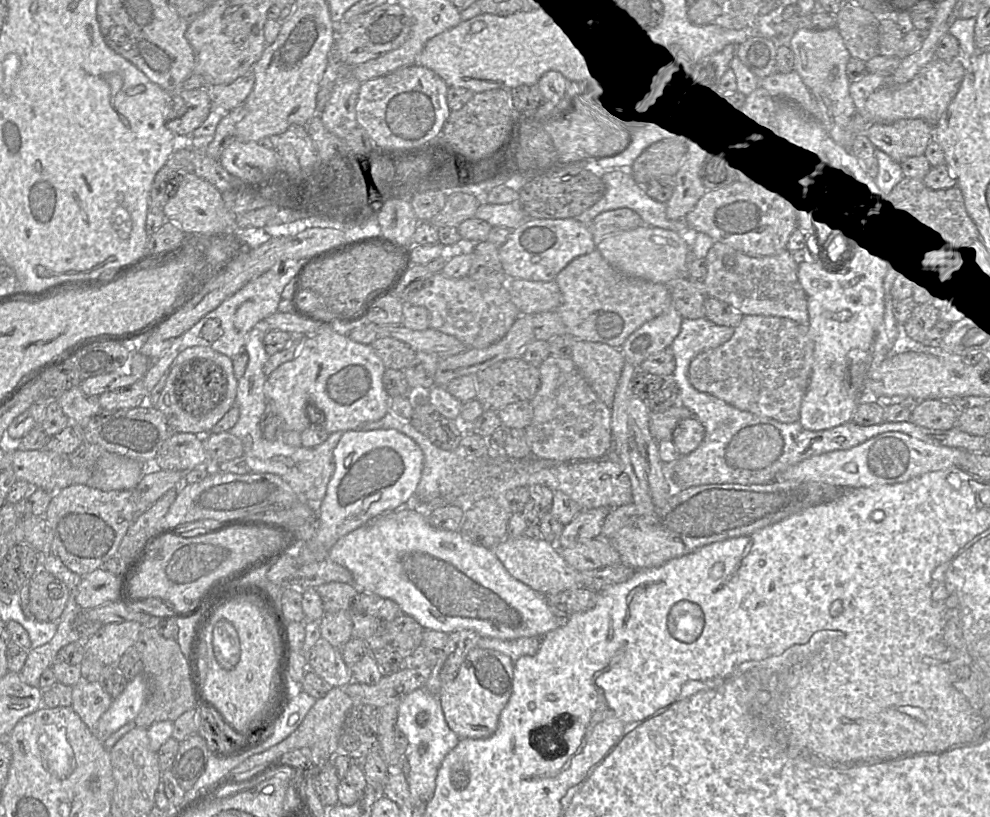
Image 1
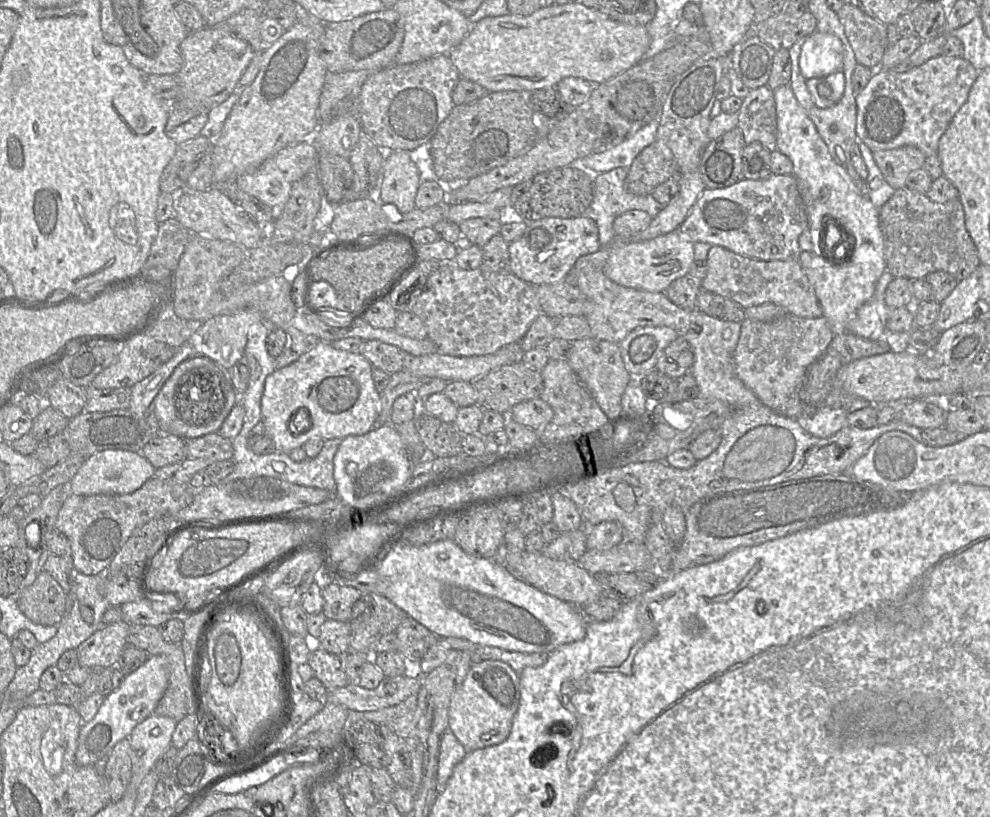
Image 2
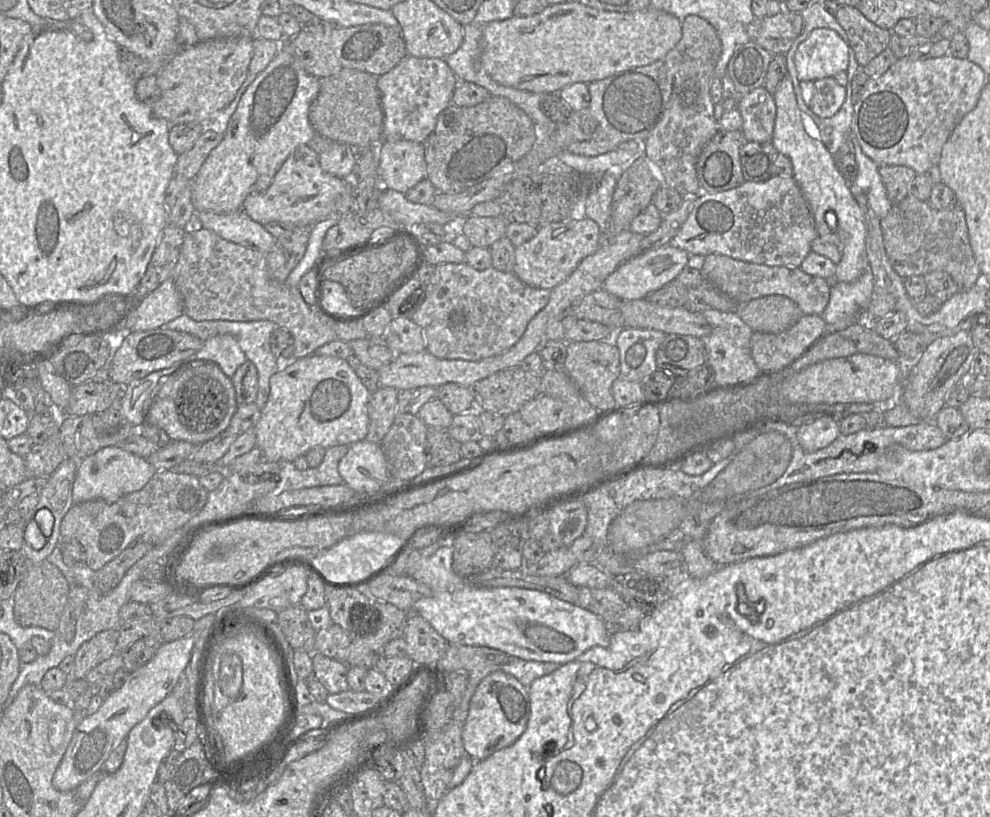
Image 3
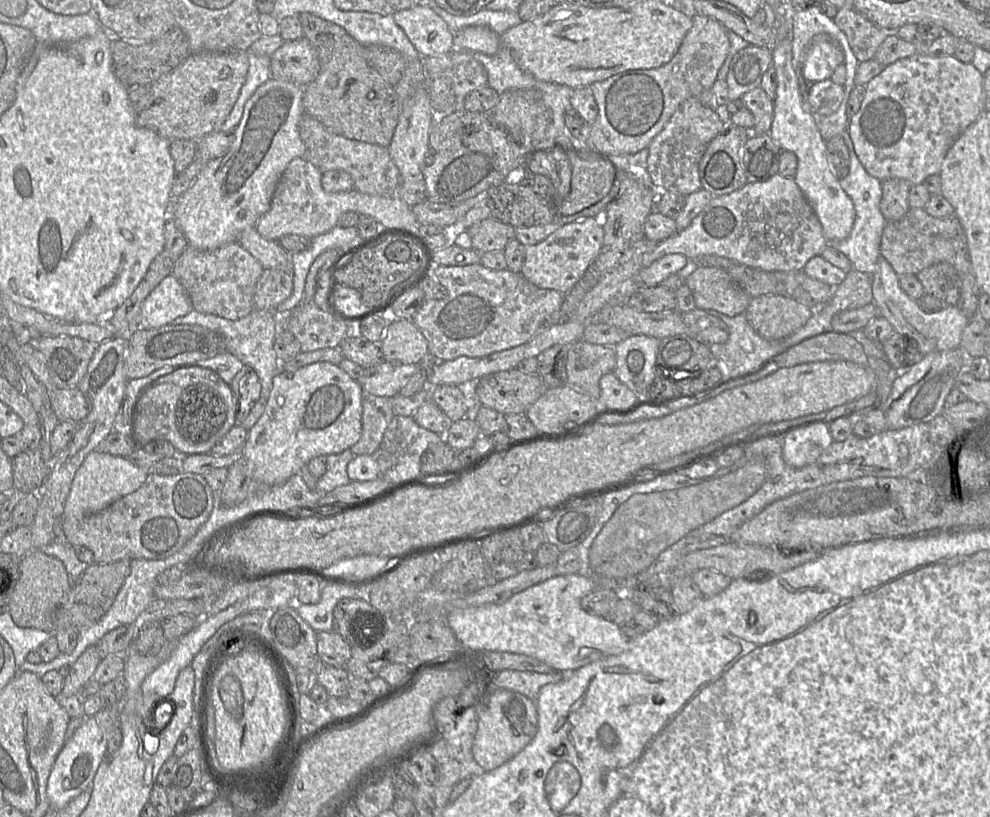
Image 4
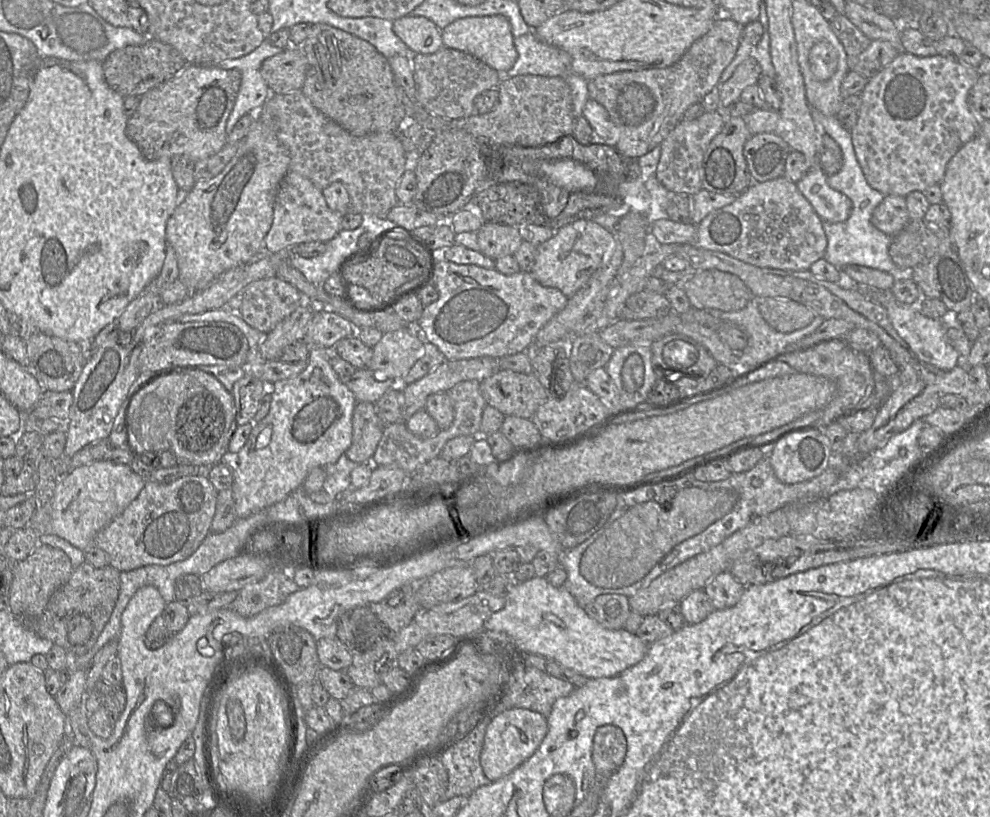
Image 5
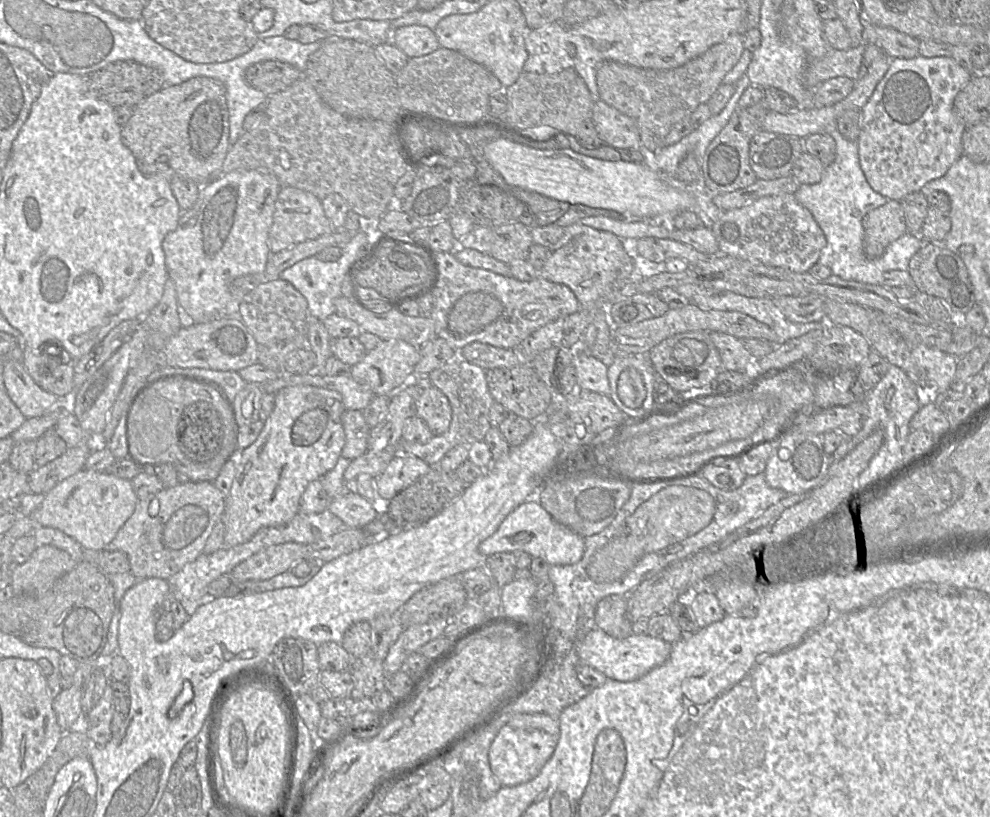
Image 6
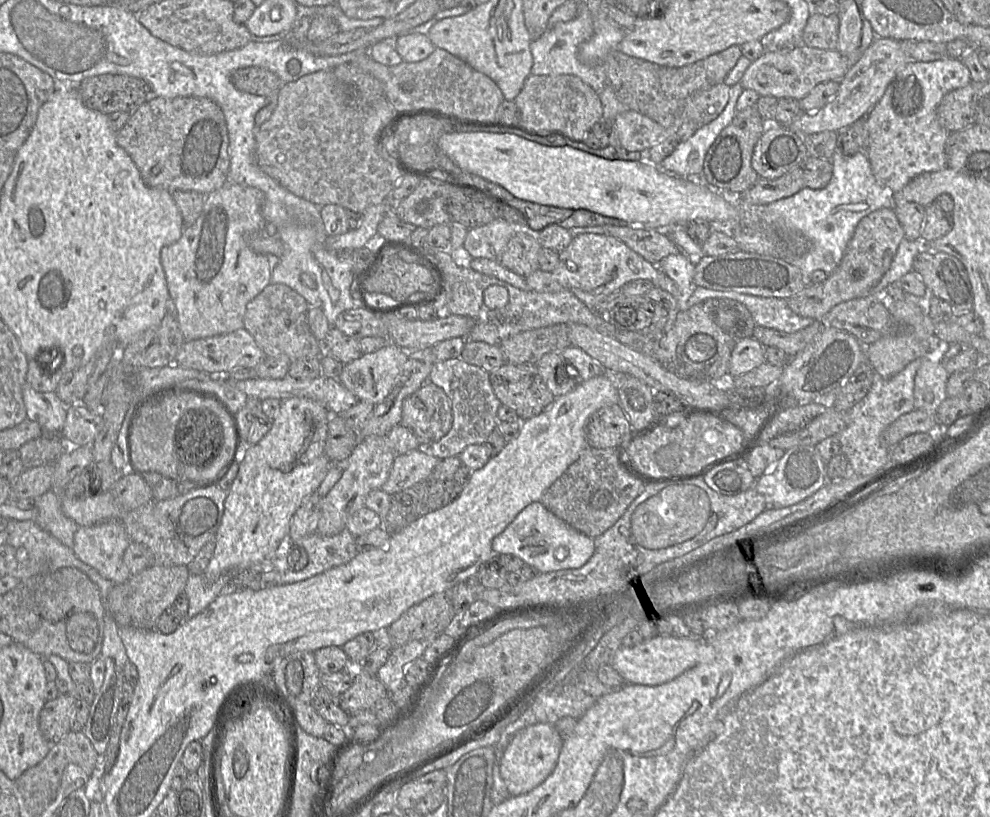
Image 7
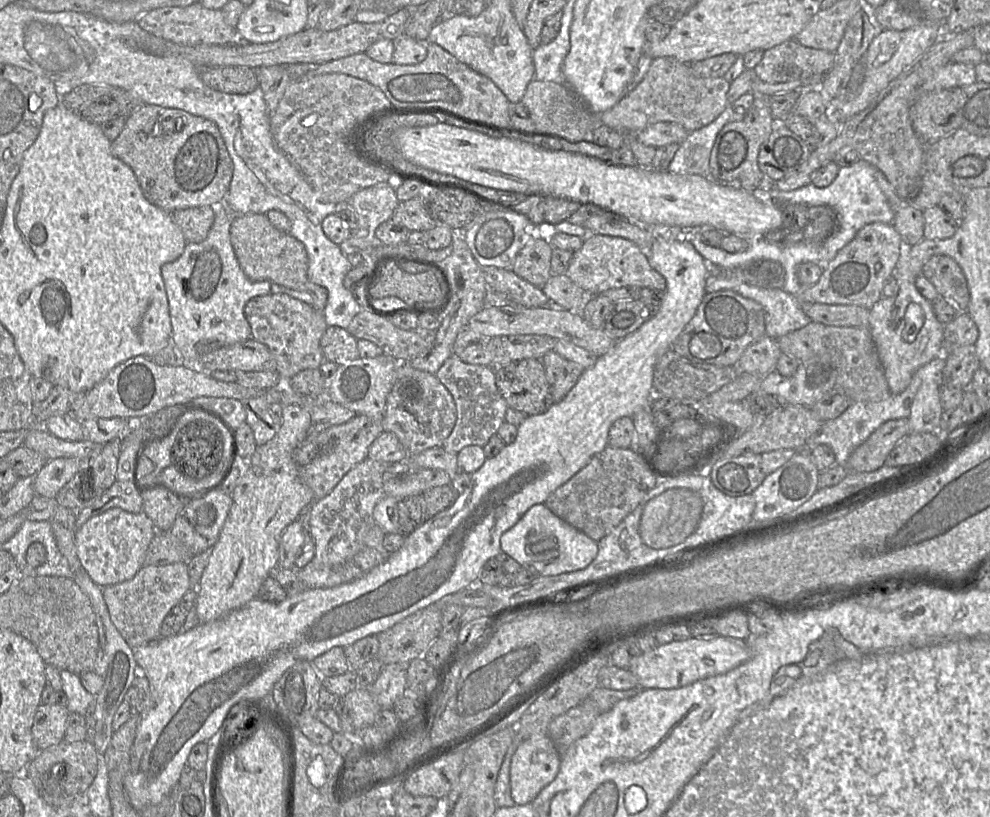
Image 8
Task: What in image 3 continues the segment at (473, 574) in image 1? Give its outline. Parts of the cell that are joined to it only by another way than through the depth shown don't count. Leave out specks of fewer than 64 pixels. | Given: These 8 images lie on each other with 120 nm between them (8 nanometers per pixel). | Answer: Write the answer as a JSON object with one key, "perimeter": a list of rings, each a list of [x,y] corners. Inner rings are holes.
{"perimeter":[[[445,543],[433,555],[418,562],[418,567],[411,576],[430,587],[432,591],[430,596],[420,598],[414,603],[413,612],[427,620],[449,644],[484,646],[500,650],[522,660],[553,662],[559,665],[575,660],[594,646],[609,644],[610,634],[606,629],[605,621],[598,615],[538,590],[474,586],[467,578],[463,578],[453,571],[452,559],[451,544]]]}

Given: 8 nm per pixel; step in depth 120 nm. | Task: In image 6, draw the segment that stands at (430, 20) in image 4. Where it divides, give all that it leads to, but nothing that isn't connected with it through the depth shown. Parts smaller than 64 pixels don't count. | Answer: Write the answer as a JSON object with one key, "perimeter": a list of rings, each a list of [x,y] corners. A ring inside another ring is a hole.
{"perimeter":[[[410,25],[390,32],[390,42],[407,57],[416,58],[431,54],[441,46],[435,32],[426,26]]]}

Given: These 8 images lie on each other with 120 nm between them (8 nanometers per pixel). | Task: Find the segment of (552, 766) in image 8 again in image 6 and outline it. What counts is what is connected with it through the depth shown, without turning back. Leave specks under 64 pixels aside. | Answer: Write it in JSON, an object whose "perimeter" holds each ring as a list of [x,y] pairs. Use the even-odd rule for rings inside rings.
{"perimeter":[[[542,713],[515,714],[492,742],[488,759],[502,787],[513,787],[535,778],[552,756],[560,737],[558,720]]]}

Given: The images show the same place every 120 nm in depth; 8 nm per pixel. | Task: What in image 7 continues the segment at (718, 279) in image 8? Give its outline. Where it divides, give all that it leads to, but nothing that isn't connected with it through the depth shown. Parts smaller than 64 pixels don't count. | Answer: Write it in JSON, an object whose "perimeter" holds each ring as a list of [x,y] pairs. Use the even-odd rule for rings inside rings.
{"perimeter":[[[697,287],[687,302],[692,307],[711,298],[727,298],[743,304],[751,313],[756,325],[786,333],[795,333],[813,324],[814,319],[794,313],[786,299],[759,297],[732,291]]]}

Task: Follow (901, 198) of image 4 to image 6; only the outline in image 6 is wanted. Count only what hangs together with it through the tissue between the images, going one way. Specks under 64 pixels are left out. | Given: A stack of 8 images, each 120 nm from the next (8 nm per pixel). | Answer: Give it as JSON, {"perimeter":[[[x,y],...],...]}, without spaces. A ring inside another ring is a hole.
{"perimeter":[[[888,200],[869,211],[863,217],[862,225],[863,250],[869,259],[882,256],[889,244],[907,233],[904,211],[897,200]]]}

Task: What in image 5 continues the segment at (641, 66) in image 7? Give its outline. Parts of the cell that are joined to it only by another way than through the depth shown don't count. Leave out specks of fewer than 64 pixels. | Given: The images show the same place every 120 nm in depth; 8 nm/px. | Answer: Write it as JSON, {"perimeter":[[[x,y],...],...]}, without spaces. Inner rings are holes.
{"perimeter":[[[719,16],[711,29],[669,67],[617,72],[588,80],[590,99],[607,110],[620,131],[615,145],[620,155],[639,158],[660,146],[682,120],[684,112],[691,105],[701,102],[715,86],[721,85],[720,76],[737,53],[743,29],[744,26],[728,17]]]}

